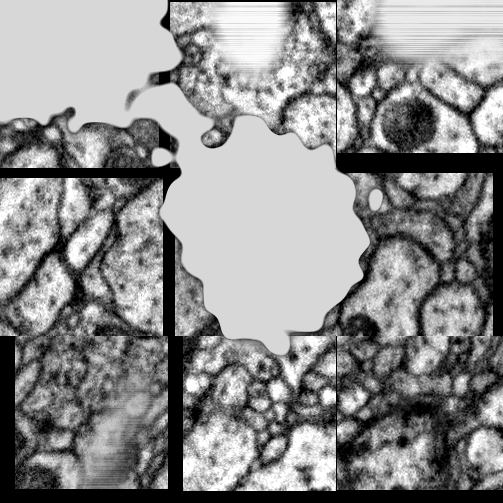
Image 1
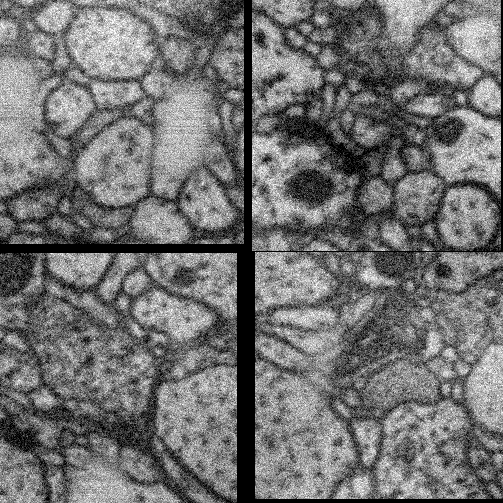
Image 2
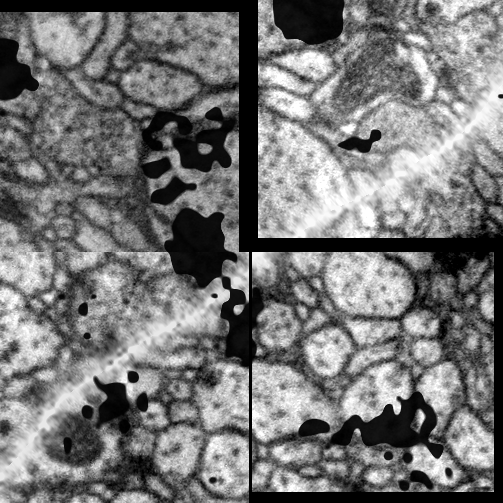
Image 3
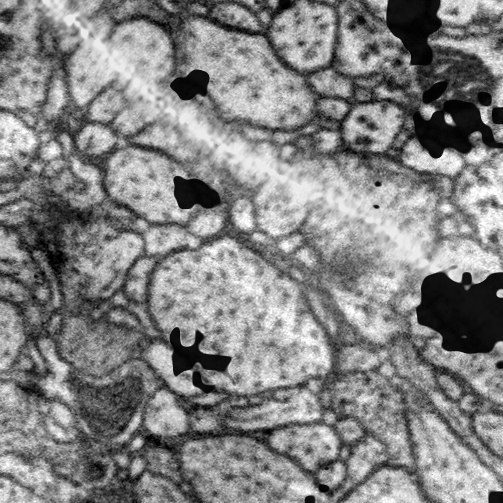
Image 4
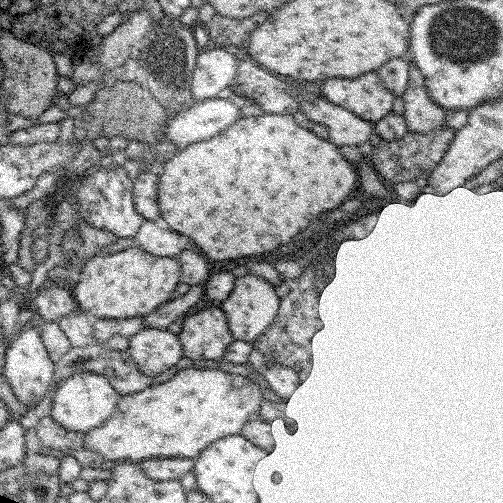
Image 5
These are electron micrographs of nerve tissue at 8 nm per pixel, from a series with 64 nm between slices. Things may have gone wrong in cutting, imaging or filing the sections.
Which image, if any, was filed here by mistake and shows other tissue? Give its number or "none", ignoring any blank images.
none

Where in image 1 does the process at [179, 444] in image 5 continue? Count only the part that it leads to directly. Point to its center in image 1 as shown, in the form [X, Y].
[379, 321]

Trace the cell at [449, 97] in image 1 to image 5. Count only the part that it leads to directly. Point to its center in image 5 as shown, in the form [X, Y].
[27, 367]

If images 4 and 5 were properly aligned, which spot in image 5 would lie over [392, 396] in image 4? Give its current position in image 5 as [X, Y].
[425, 166]

